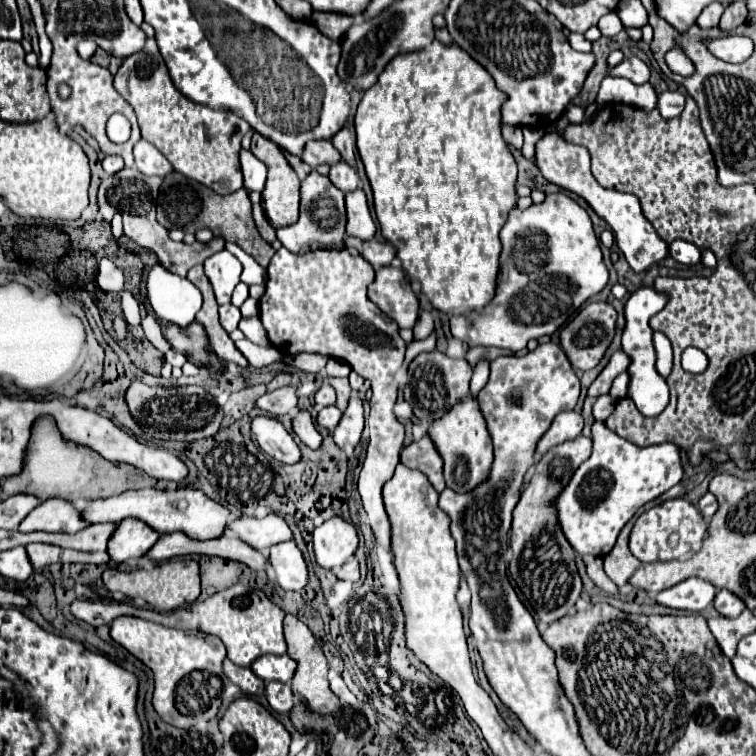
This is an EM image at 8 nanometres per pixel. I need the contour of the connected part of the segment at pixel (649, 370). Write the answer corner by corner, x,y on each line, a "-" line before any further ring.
652,287
634,291
626,301
626,327
622,335
622,351
630,357
628,397
636,403
638,411
646,417
660,415
666,409
666,403
670,399
666,379
656,371
656,351
652,343
652,327
648,323
650,317
656,315
664,305
666,305
666,297
662,293
656,293

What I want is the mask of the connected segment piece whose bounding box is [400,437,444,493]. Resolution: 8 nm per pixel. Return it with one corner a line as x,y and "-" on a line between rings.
422,437
420,441
414,441
408,447
404,447
400,453
400,461
410,469
422,471
438,493
444,489
442,457
430,437

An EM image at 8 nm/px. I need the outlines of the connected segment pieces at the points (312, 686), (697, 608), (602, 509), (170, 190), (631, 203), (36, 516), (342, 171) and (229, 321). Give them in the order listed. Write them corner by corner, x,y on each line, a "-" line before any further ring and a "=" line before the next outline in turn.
286,615
286,619
284,619
284,635
286,635
286,643
288,643
288,655
298,663
296,675
292,679
294,697
298,697
314,713
334,713
334,711
338,711
340,709
340,701
330,691
328,679
326,679
328,661
326,661
326,657
322,653
322,647
318,645
314,635
310,633
310,629
298,617
=
690,577
662,593
656,595
656,603
670,607
670,609
680,609
680,611
690,611
690,613
700,613
706,609
716,595
716,587
712,587
708,581
=
600,421
592,425
592,439
594,449
590,459
574,471
570,483
554,499
554,507
558,525
574,551
580,555
604,557
614,547
620,529
644,503
681,482
683,468
680,449
672,443
636,447
=
170,173
164,177
158,195
158,223
166,229
182,229
184,233
196,233
198,229
210,229
214,237
224,237
240,245
248,255
252,255
262,267
268,267
274,249
260,237
252,221
252,203
246,189
240,189
230,195
218,195
212,189
186,179
180,173
=
546,133
538,143
536,143
536,167
544,175
546,181
572,191
588,201
588,205
610,225
614,231
616,243
620,251
624,253
628,265
640,273
652,267
654,263
662,261
668,257
668,243
654,231
654,227
646,221
640,209
640,201
636,195
630,193
618,193
618,191
608,191
598,185
598,181
592,177
588,171
588,149
582,145
572,145
558,137
556,133
=
48,499
40,503
26,519
20,523
20,531
50,531
50,533
74,534
82,531
88,523
82,519
82,511
78,511
70,501
64,499
=
340,159
338,161
338,165
334,165
332,169
330,169
330,181
340,189
340,191
344,191
344,193
348,193
348,191
354,191
356,187
358,187
358,173
356,173
356,169
352,167
352,165
348,165
344,159
=
230,303
230,305
222,305
222,307
220,307
220,325
222,325
228,333
230,333
230,331
234,331
234,329
238,327
240,319
242,319
240,309
238,309
238,307
234,307
232,303

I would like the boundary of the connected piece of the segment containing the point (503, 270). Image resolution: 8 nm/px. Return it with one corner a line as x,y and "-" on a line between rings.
566,193
546,195
544,203
530,205
524,211
520,211
518,207
512,209
500,233
500,239
502,255
496,297
484,309
474,311
472,315
456,315
450,319
452,335
468,343
470,347
486,345
520,351
530,339
538,339
542,335
552,335
554,331
558,331
580,309
584,301
588,301
592,295
600,293
608,285
610,275
602,261
602,251
598,245
598,237
594,235
592,221
588,213

